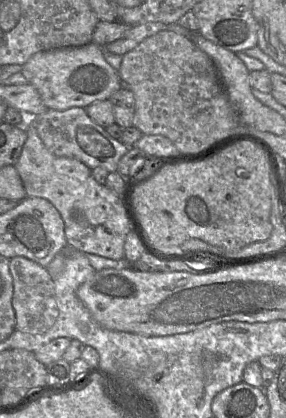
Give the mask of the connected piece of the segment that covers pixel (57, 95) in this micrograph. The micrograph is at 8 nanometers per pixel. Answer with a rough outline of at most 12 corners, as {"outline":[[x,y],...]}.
{"outline":[[102,47],[38,52],[23,68],[43,104],[86,108],[122,87]]}

